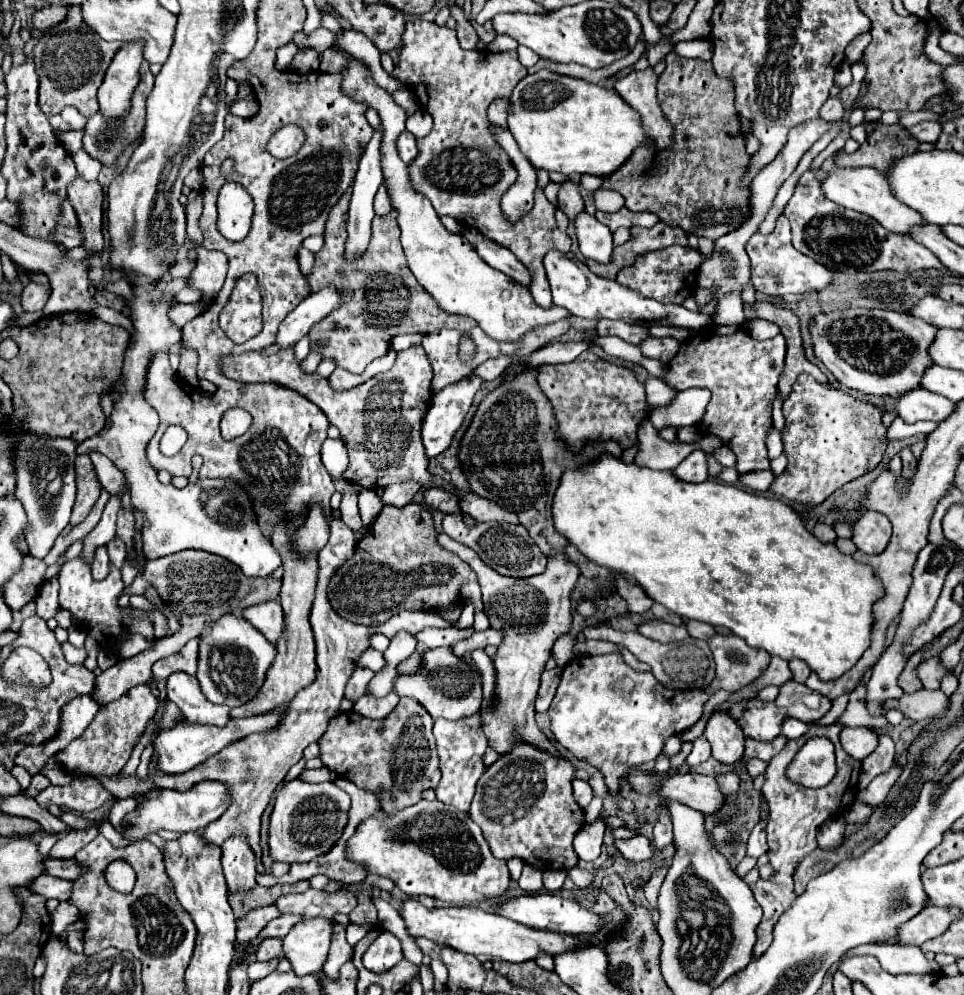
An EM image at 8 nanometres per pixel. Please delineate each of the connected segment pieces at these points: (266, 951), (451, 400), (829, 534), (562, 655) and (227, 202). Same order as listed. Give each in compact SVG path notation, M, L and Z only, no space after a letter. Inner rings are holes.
M266 938L258 944L254 956L256 960L272 960L282 952L282 942L278 938Z
M474 376L450 384L432 396L430 410L426 410L426 418L422 418L422 444L428 458L438 456L450 446L480 384L482 378Z
M816 524L814 528L814 536L824 542L824 544L830 544L836 540L836 534L834 534L834 528L832 526L826 526L826 524Z
M562 634L558 638L558 642L554 642L552 658L556 660L558 668L566 666L566 660L572 660L572 648L574 648L574 644L576 644L576 636L572 636L572 634Z
M226 182L218 196L218 230L230 232L230 240L246 238L252 220L252 198L250 194L234 184Z

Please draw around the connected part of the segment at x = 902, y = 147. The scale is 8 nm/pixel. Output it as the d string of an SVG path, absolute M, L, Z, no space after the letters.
M878 124L876 130L866 138L866 142L854 152L842 152L836 160L838 166L870 166L876 170L886 170L890 158L916 152L920 142L908 136L908 130L900 124Z

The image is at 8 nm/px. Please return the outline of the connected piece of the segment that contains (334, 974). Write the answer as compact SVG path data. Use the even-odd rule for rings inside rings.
M336 926L334 928L334 940L330 944L330 954L324 966L324 972L330 978L338 978L338 970L344 962L348 962L352 958L352 946L346 942L346 932L344 926Z

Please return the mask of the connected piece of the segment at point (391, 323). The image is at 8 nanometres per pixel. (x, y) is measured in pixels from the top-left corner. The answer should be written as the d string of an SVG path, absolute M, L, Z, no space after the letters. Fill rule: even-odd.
M348 186L340 200L332 206L324 228L324 248L314 254L312 272L306 276L310 292L322 290L322 286L336 286L342 294L340 306L310 328L310 348L320 348L322 360L334 360L336 366L360 374L372 360L386 356L396 334L434 332L442 328L474 328L476 322L472 318L452 316L438 310L434 298L416 282L404 258L400 226L396 220L398 212L394 208L386 216L374 216L372 240L366 252L356 260L346 260L346 210L350 194L352 186Z

